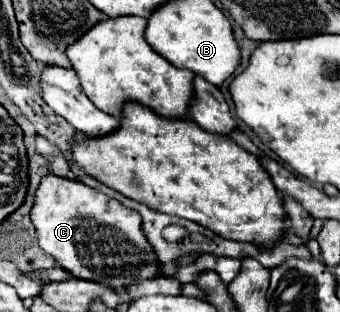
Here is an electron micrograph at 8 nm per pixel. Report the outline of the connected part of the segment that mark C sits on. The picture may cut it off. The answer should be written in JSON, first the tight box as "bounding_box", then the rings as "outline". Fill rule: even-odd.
{"bounding_box":[31,174,161,292],"outline":[[[53,174],[45,176],[37,190],[31,220],[39,246],[55,258],[59,268],[79,280],[99,282],[117,292],[125,292],[133,280],[161,276],[161,262],[143,234],[141,214],[79,180],[65,180]]]}

